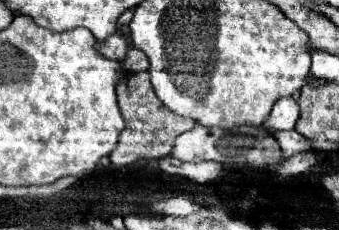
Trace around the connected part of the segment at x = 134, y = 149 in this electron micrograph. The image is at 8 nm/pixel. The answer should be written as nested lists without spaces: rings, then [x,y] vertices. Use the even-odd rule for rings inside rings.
[[[138,72],[134,76],[124,76],[118,86],[116,86],[116,96],[118,96],[118,106],[120,112],[126,120],[126,128],[120,134],[118,146],[112,150],[110,160],[114,166],[128,166],[138,162],[140,158],[162,158],[168,156],[168,152],[172,150],[174,138],[186,130],[192,130],[196,122],[192,122],[190,118],[182,118],[178,114],[174,114],[172,110],[168,110],[160,98],[154,94],[154,88],[150,84],[150,76],[148,72]]]

